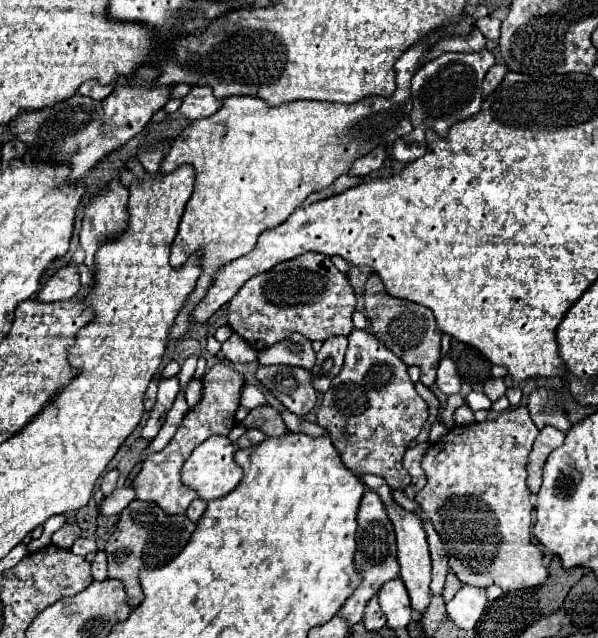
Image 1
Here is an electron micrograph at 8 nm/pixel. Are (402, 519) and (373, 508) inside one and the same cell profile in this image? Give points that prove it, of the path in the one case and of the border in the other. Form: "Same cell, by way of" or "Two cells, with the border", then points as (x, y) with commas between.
Two cells, with the border (367, 489), (373, 490), (382, 499), (388, 518), (393, 524), (397, 542), (397, 561), (400, 565), (399, 577)

